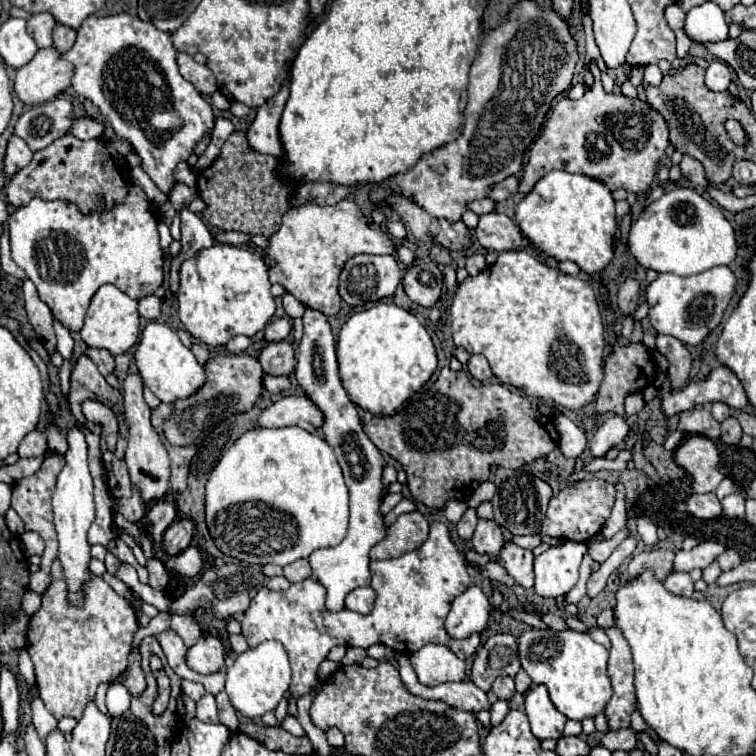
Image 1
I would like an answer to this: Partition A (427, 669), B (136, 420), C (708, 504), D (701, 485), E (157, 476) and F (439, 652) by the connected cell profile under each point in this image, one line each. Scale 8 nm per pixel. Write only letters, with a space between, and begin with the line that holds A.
A F
B E
C
D

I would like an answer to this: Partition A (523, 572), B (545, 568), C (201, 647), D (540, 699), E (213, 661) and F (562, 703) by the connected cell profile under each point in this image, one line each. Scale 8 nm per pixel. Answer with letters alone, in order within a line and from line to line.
A
B
C E
D
F

